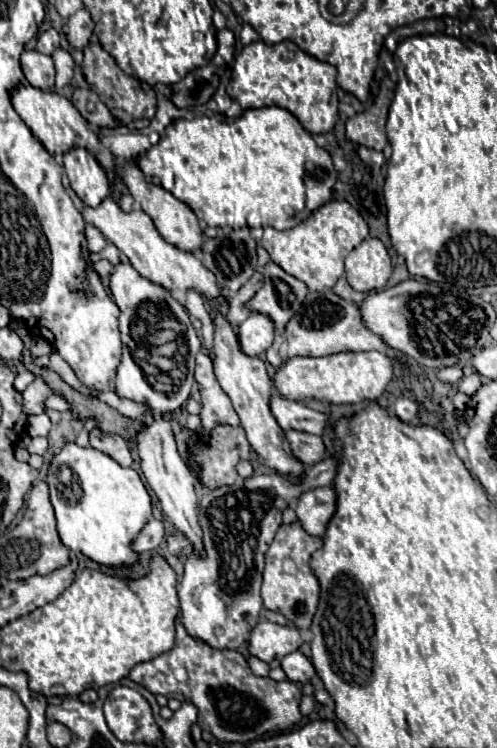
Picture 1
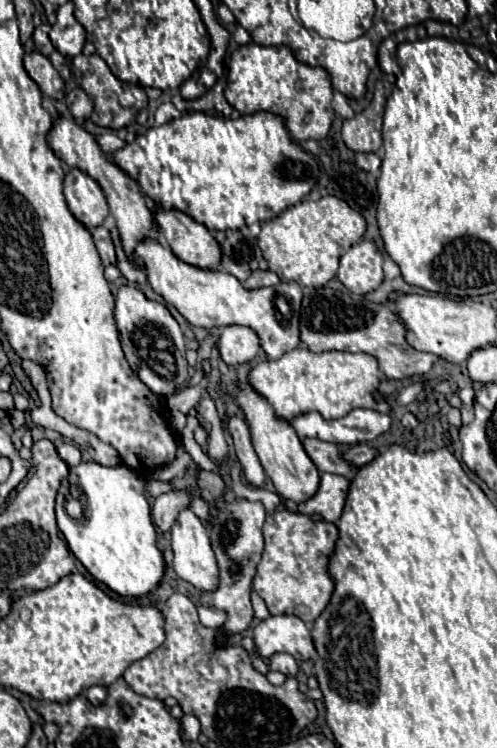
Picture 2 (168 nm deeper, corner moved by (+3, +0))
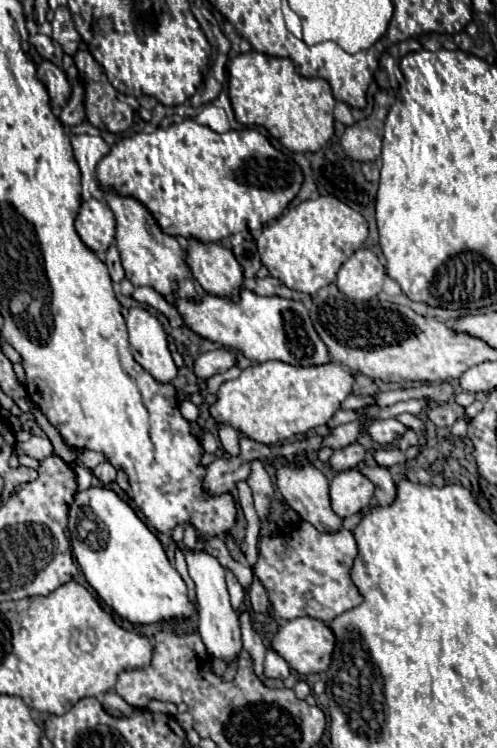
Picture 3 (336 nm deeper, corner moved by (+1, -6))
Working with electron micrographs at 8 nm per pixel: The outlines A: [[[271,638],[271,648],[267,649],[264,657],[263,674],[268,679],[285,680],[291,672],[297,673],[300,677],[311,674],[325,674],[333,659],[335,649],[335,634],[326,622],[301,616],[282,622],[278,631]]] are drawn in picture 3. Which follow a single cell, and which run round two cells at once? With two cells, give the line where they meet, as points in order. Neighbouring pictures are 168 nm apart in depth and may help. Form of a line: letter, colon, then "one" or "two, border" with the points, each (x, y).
A: two, border (270, 649), (273, 649), (290, 666), (292, 671)

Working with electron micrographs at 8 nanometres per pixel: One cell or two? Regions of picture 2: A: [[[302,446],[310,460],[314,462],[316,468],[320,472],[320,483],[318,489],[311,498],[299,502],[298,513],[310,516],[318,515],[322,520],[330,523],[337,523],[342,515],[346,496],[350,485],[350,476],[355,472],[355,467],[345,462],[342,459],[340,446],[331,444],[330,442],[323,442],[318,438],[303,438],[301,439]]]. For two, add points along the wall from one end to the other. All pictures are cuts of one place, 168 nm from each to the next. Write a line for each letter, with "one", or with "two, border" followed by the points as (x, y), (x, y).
A: two, border (320, 473), (332, 472), (348, 476)

